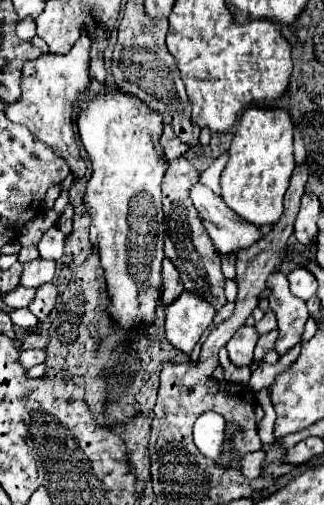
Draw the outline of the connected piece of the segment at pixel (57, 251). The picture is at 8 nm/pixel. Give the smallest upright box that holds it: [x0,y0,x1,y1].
[37,227,65,261]

